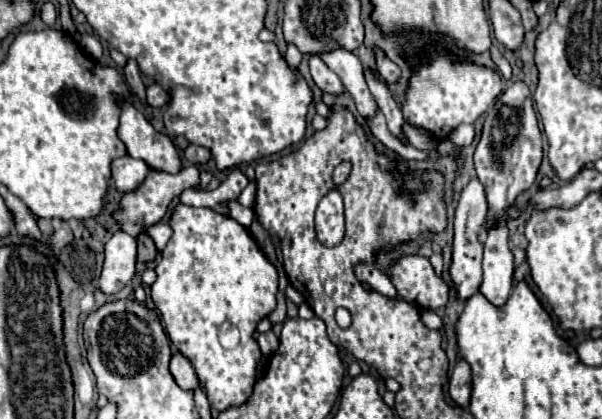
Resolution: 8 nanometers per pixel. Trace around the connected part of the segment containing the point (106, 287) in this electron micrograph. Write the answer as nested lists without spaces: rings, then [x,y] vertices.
[[[118,230],[106,242],[106,260],[100,276],[100,290],[106,294],[120,292],[134,276],[136,266],[136,238]]]

